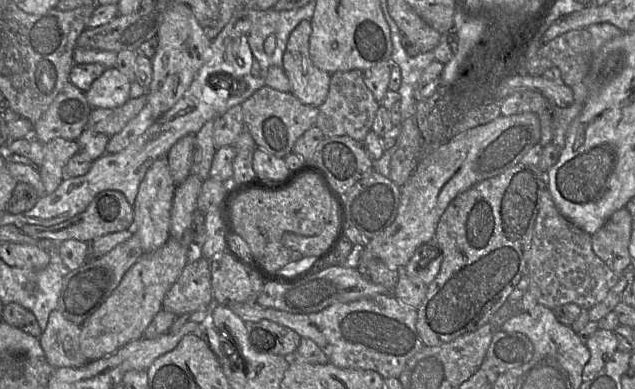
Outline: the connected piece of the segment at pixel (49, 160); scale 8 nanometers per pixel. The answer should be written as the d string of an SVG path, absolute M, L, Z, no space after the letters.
M52 139L44 144L44 159L38 170L46 194L53 193L63 181L63 168L79 152L77 141Z

